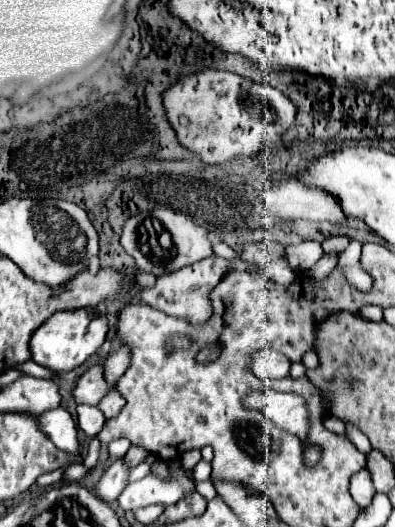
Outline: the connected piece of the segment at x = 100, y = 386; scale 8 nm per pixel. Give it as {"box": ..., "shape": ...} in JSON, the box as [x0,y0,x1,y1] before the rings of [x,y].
{"box":[71,365,109,405],"shape":[[[89,365],[87,371],[73,385],[71,395],[77,403],[97,405],[107,391],[109,391],[109,385],[103,381],[103,367],[101,365]]]}

